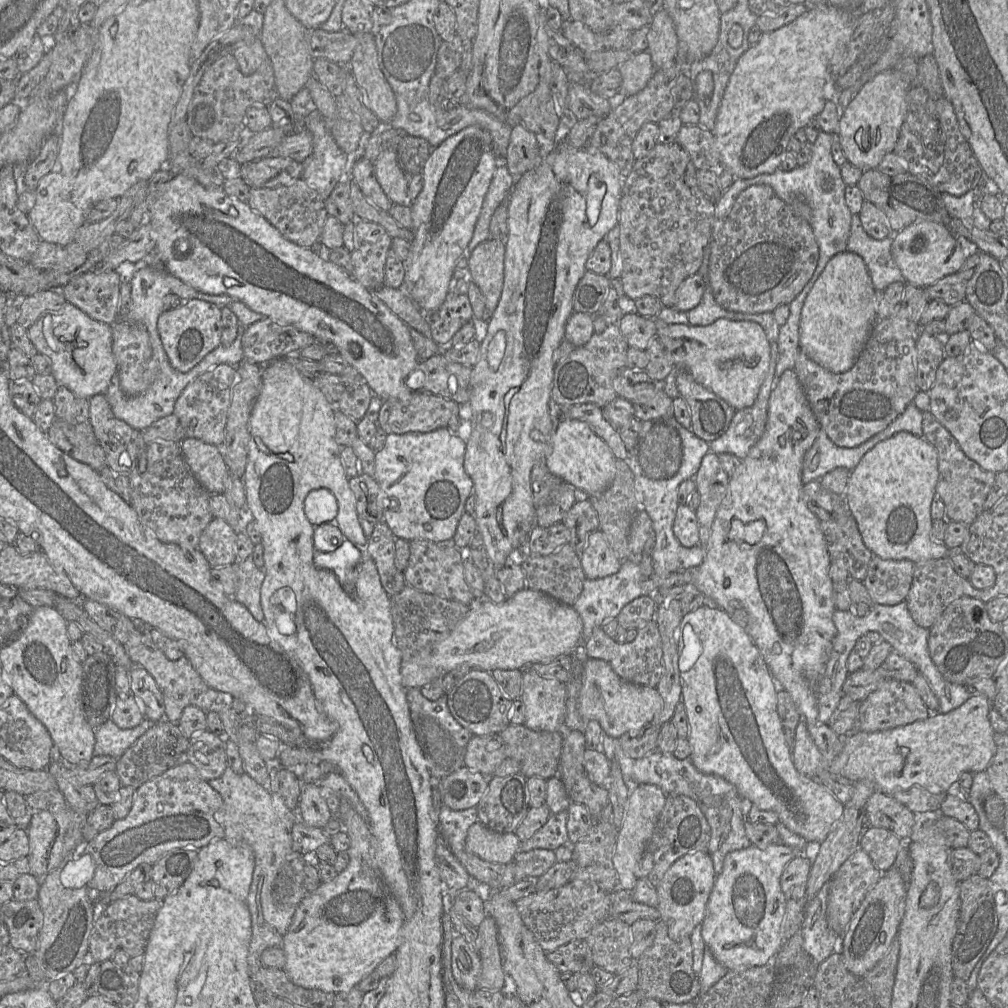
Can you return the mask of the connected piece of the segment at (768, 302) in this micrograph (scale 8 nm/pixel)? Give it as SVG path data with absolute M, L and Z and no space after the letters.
M751 185L737 196L711 248L708 283L715 301L725 310L747 314L773 312L779 305L789 305L802 291L818 258L819 248L810 223L798 216L769 185Z

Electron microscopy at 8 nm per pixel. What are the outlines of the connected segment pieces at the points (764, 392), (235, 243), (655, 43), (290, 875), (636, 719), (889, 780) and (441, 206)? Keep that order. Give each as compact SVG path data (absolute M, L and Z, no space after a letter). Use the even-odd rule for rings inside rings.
M777 342L770 343L770 347L768 371L753 405L736 410L727 431L716 440L709 442L710 450L717 455L730 453L742 460L764 433L768 401L773 389L773 378L777 363Z
M177 174L171 181L163 186L163 193L151 206L150 223L152 238L155 240L156 246L154 258L152 258L151 255L144 258L146 265L159 267L158 265L161 264L167 272L198 291L213 295L229 295L243 302L251 310L262 314L266 318L271 318L282 324L290 324L300 331L311 334L315 337L317 342L321 344L333 344L347 364L362 375L367 385L372 390L372 393L383 400L389 398L410 399L414 393L406 386L406 378L410 372L417 368L420 360L418 359L409 327L374 295L373 291L364 287L336 264L320 258L311 248L301 247L285 238L265 217L254 211L248 205L247 201L241 201L236 197L228 195L222 187L206 187L192 177ZM352 342L359 344L361 347L362 353L360 357L355 357L350 352L349 345Z
M662 8L653 17L647 35L648 48L655 70L670 67L675 63L678 38L674 23Z
M227 766L221 777L207 782L221 795L223 800L224 838L232 845L248 845L254 853L254 872L247 897L252 926L247 961L252 980L252 974L256 973L262 966L260 961L262 952L270 947L281 946L295 910L307 893L303 887L304 865L308 860L314 861L314 858L313 855L303 856L293 849L291 831L298 820L298 815L297 812L290 810L285 805L278 794L264 788L245 772L242 774L235 773L229 766Z
M584 659L581 665L578 712L586 722L598 721L607 735L619 738L629 730L639 729L652 723L662 706L663 700L657 688L636 685L623 680L604 660Z
M971 695L960 707L948 713L931 713L929 717L911 724L879 732L852 731L843 737L843 749L833 760L827 760L815 745L806 722L801 719L795 729L792 758L794 766L802 775L814 779L819 772L829 771L841 775L851 782L870 780L876 791L891 795L896 790L912 786L924 788L932 793L947 794L950 786L959 780L963 772L986 771L996 752L994 729L989 721L992 703L984 695Z
M472 125L450 136L444 142L442 142L439 146L433 148L433 150L430 153L429 158L427 159L423 167L423 170L421 172L423 174L423 180L424 180L423 188L420 194L417 196L417 198L414 201L412 201L410 204L411 216L412 216L412 221L413 221L411 230L414 234L414 238L411 241L409 255L406 258L406 260L403 261L405 275L404 275L402 289L412 299L412 301L419 307L419 309L426 315L429 315L432 312L436 311L442 305L442 303L447 297L447 294L452 289L452 278L453 278L453 273L455 271L456 263L458 259L463 254L469 254L467 252L467 248L468 248L469 242L472 239L475 225L480 215L480 211L482 209L484 197L487 193L487 190L493 178L494 172L496 168L498 167L499 163L500 163L499 159L496 157L496 155L493 152L492 138L491 138L490 133L479 125Z

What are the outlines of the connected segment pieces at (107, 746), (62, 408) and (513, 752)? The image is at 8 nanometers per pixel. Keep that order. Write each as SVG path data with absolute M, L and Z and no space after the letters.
M144 718L134 728L120 729L113 721L106 721L95 730L93 755L106 755L118 759L155 723Z
M59 386L53 402L55 405L56 419L61 419L71 424L89 421L89 399L76 396L65 386Z
M509 724L499 733L505 749L506 758L513 758L520 764L520 773L526 778L539 776L549 779L557 775L563 744L561 731L536 731L525 725Z

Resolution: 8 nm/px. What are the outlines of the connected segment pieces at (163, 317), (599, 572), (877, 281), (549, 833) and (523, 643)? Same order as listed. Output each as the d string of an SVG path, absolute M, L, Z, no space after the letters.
M201 299L183 300L183 305L177 309L163 312L158 319L158 332L165 352L174 369L186 373L193 369L210 352L221 345L223 332L222 309L212 303Z
M600 530L589 534L580 562L585 577L591 580L617 573L622 563Z
M859 214L852 215L847 251L864 260L876 290L884 291L893 282L905 282L892 257L893 236L891 234L881 240L870 237L862 226Z
M568 809L551 813L547 822L535 834L525 841L520 841L520 851L548 849L555 851L558 847L569 843L567 831Z
M524 588L500 604L485 599L476 600L466 616L445 638L433 644L432 647L422 649L413 658L402 661L402 684L406 690L421 688L462 664L466 664L472 669L481 669L487 672L496 669L523 670L543 659L574 655L581 650L583 645L582 629L582 619L572 606L562 604L540 591Z

